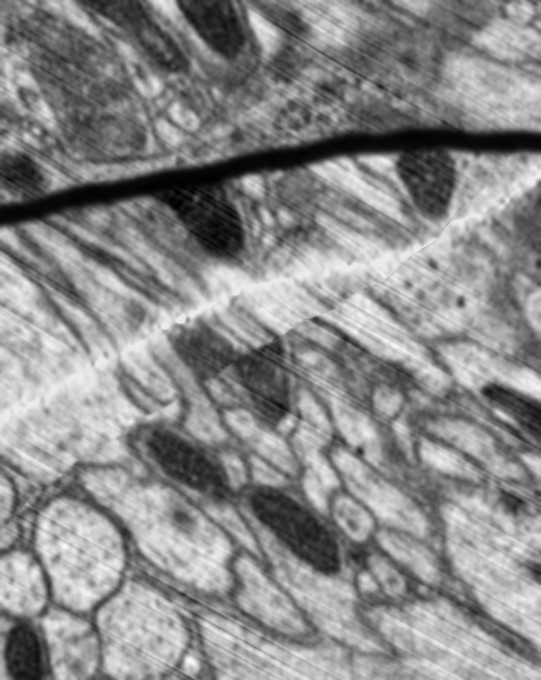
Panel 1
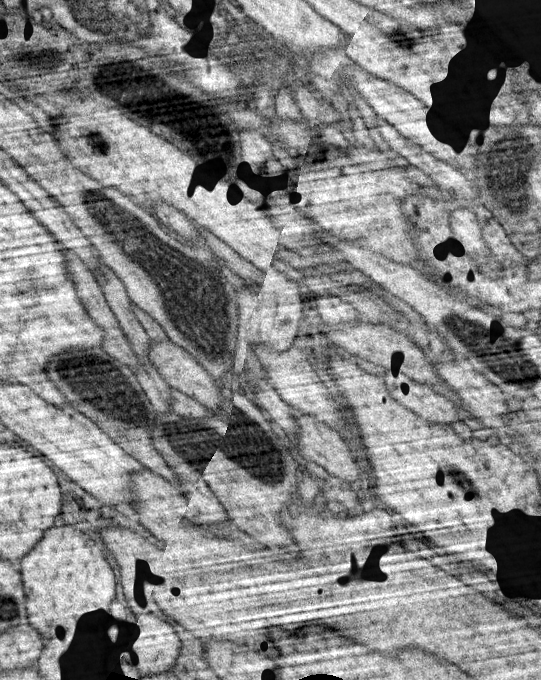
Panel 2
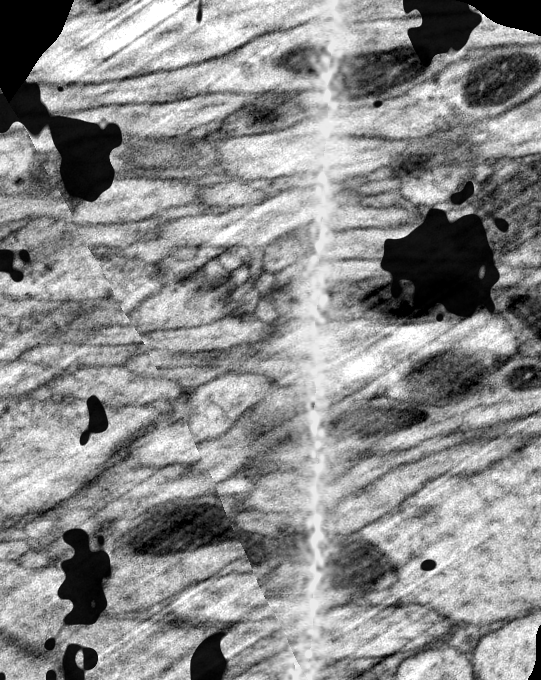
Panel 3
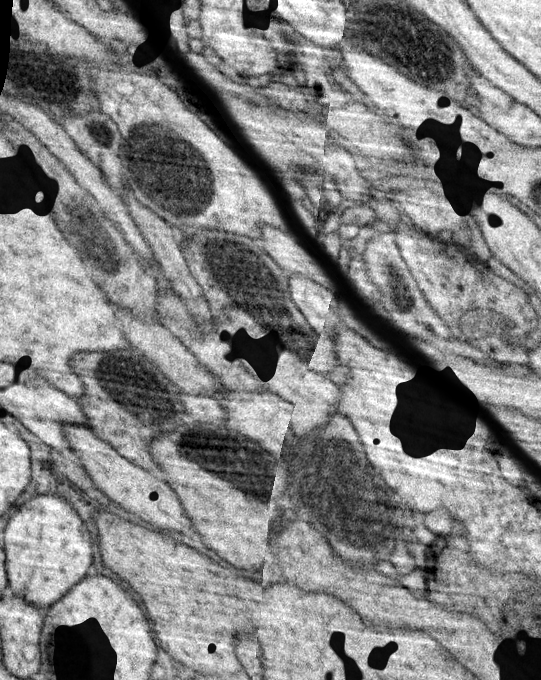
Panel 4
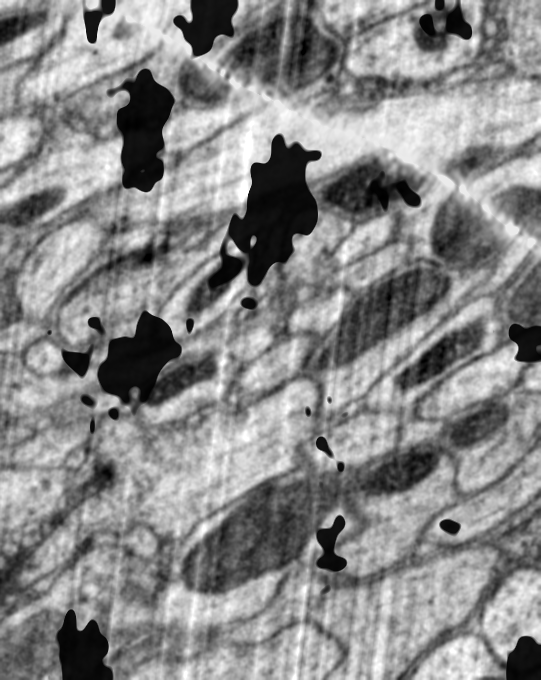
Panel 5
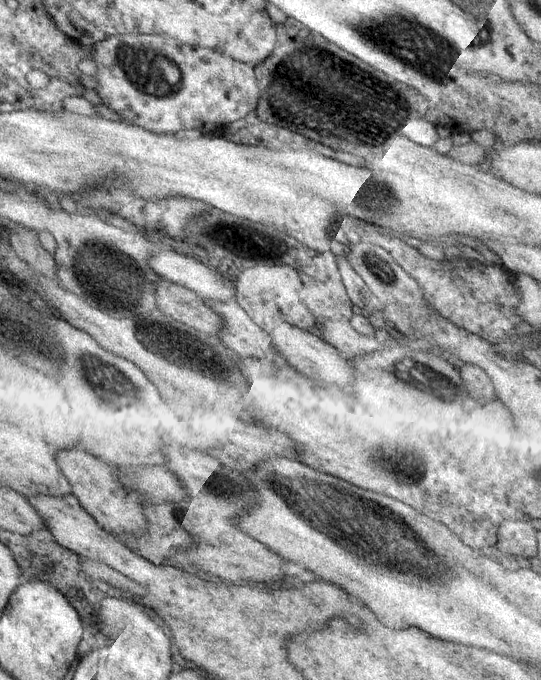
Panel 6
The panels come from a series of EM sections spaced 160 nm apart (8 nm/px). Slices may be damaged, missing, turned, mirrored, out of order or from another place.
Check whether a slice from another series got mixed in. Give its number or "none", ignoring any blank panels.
none

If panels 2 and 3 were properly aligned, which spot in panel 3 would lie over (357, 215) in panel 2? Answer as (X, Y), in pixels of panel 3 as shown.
(175, 305)

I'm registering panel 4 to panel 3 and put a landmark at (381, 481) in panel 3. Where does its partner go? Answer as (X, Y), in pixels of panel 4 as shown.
(154, 295)

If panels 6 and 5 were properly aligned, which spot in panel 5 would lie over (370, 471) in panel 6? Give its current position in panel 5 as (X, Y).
(276, 458)

